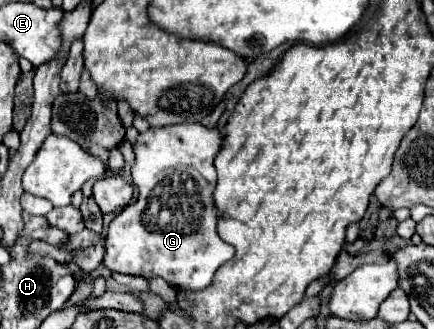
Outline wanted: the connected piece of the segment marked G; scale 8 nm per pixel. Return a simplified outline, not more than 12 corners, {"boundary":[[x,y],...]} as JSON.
{"boundary":[[202,123],[134,145],[138,199],[104,265],[202,291],[232,259],[218,239]]}

